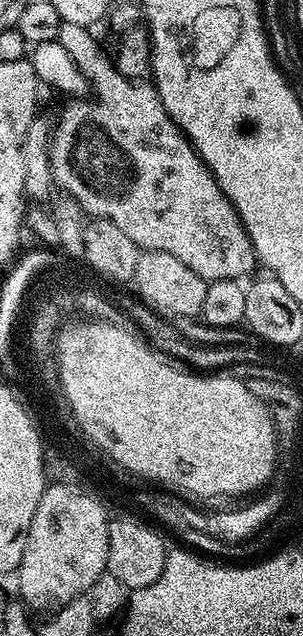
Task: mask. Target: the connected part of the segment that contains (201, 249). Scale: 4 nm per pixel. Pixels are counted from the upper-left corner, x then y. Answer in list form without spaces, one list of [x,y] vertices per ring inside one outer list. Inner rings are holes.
[[[61,22],[59,41],[66,47],[67,53],[70,53],[74,65],[80,67],[81,73],[91,83],[91,94],[95,98],[73,98],[71,101],[68,101],[68,104],[64,107],[64,112],[60,115],[60,120],[54,123],[54,126],[51,128],[48,152],[50,153],[53,184],[57,188],[65,187],[76,198],[77,205],[88,214],[88,217],[92,219],[109,219],[111,223],[118,225],[118,229],[122,229],[122,233],[126,233],[126,237],[130,237],[130,241],[134,241],[134,245],[138,245],[141,251],[170,253],[174,257],[178,257],[178,261],[182,261],[182,265],[187,265],[189,269],[194,269],[194,273],[198,273],[198,277],[209,281],[213,279],[243,280],[245,278],[244,275],[249,274],[248,276],[251,276],[253,274],[251,271],[258,267],[256,250],[250,241],[250,237],[244,231],[242,221],[236,215],[234,205],[226,197],[226,193],[222,193],[218,181],[212,176],[212,170],[200,160],[200,154],[192,148],[192,143],[180,132],[180,126],[173,121],[170,113],[166,113],[166,105],[162,105],[160,94],[156,91],[155,86],[148,81],[133,81],[122,77],[122,73],[116,68],[113,56],[109,52],[107,55],[104,52],[103,45],[91,34],[93,32],[82,25]]]

